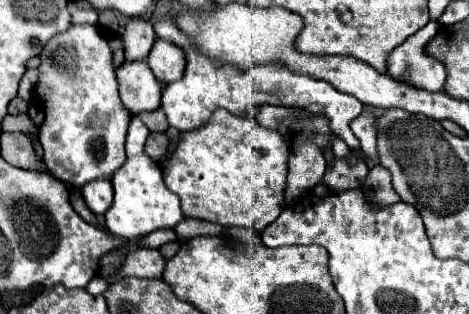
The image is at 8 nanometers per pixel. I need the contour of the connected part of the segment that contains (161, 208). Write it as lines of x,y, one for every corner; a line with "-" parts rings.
132,117
126,137
126,163
112,175
114,201
104,215
106,227
126,241
148,235
156,229
172,229
176,223
184,219
180,209
180,199
164,187
160,167
144,153
144,143
148,137
148,129
138,117

